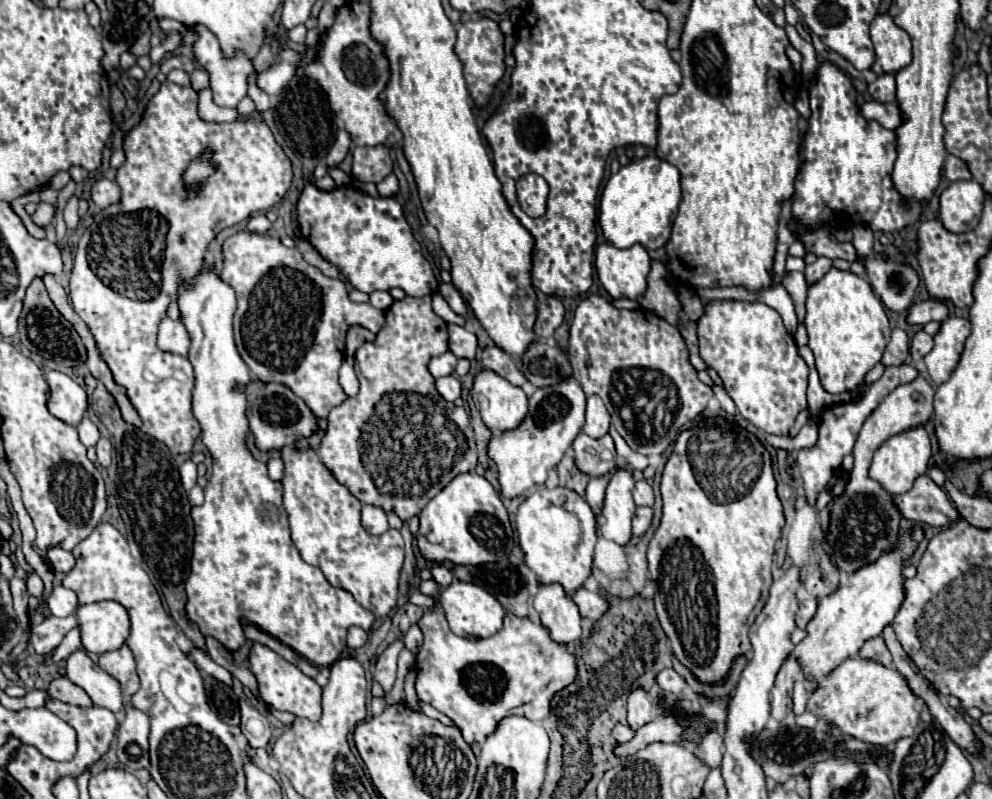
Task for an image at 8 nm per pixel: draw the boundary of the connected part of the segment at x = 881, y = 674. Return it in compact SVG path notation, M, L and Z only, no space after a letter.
M855 656L847 658L821 680L821 690L809 698L807 708L821 720L833 722L843 734L861 742L887 746L913 734L919 722L919 710L915 708L917 700L919 698L911 692L903 674L879 662Z

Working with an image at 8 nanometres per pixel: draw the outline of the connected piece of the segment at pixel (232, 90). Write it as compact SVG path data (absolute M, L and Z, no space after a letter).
M189 24L187 28L197 34L197 42L193 44L193 54L195 54L195 60L209 74L209 88L213 92L213 102L217 106L237 106L239 100L247 96L247 78L255 70L253 62L243 52L237 52L235 56L225 56L217 36L211 30L207 30L203 24Z

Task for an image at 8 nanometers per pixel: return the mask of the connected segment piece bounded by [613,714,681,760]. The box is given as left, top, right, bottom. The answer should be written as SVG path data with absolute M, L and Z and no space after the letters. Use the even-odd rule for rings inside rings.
M659 714L657 720L641 726L629 742L615 744L613 754L623 760L645 748L649 742L679 742L679 736L681 736L681 726L673 722L673 716Z

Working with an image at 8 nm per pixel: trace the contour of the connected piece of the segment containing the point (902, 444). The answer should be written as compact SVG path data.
M917 426L913 430L901 432L887 442L879 446L879 450L873 454L873 462L869 466L869 478L877 480L889 494L905 494L911 490L917 476L925 474L929 470L929 458L931 458L931 442L923 426Z

